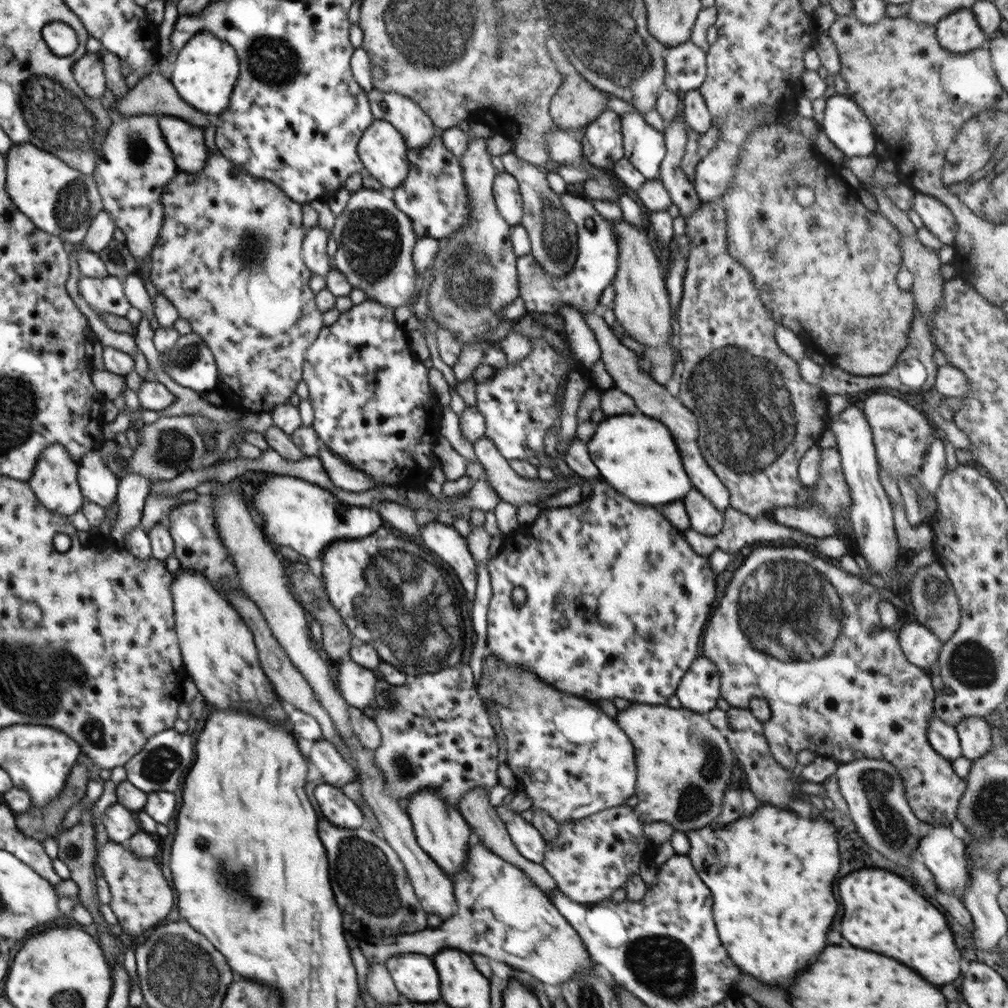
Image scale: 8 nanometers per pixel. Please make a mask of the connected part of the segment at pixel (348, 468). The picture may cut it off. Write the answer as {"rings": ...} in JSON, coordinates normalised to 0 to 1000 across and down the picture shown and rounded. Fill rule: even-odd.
{"rings":[[[320,443],[316,445],[315,454],[319,457],[320,463],[329,478],[339,486],[356,489],[373,482],[379,482],[379,480],[375,481],[362,468],[353,465],[350,461],[335,453],[335,451],[331,451],[329,447],[323,447]]]}

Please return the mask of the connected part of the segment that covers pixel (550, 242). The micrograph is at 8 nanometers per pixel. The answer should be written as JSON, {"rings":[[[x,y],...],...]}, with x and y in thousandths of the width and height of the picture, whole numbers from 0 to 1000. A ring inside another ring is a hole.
{"rings":[[[509,151],[496,156],[500,170],[508,172],[515,183],[519,196],[517,222],[524,229],[527,251],[541,272],[554,278],[562,276],[562,272],[567,270],[572,255],[572,225],[564,217],[561,206],[556,204],[556,194],[545,186],[543,172],[537,166],[514,157]]]}

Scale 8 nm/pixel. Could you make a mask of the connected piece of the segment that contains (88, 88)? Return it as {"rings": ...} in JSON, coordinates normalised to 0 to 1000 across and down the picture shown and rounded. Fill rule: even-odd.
{"rings":[[[85,53],[81,59],[75,62],[72,74],[77,85],[91,97],[102,97],[106,87],[103,75],[103,63],[98,54]]]}

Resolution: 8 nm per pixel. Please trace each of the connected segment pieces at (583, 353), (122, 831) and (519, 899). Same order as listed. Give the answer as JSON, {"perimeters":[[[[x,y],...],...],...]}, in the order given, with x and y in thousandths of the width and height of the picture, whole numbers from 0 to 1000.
{"perimeters":[[[[557,303],[554,312],[561,318],[561,331],[568,354],[573,363],[581,368],[596,356],[596,345],[591,339],[591,332],[582,323],[577,312],[565,303]]],[[[118,797],[105,802],[103,806],[103,819],[108,833],[114,836],[122,836],[140,821],[136,815],[134,807],[127,805]]],[[[467,826],[465,848],[457,863],[447,871],[453,904],[432,922],[395,929],[373,930],[356,936],[363,952],[381,955],[389,948],[413,944],[423,948],[448,939],[479,946],[524,964],[548,984],[570,966],[586,964],[588,952],[571,922],[554,905],[546,891],[509,857],[498,853],[472,827]]]]}

